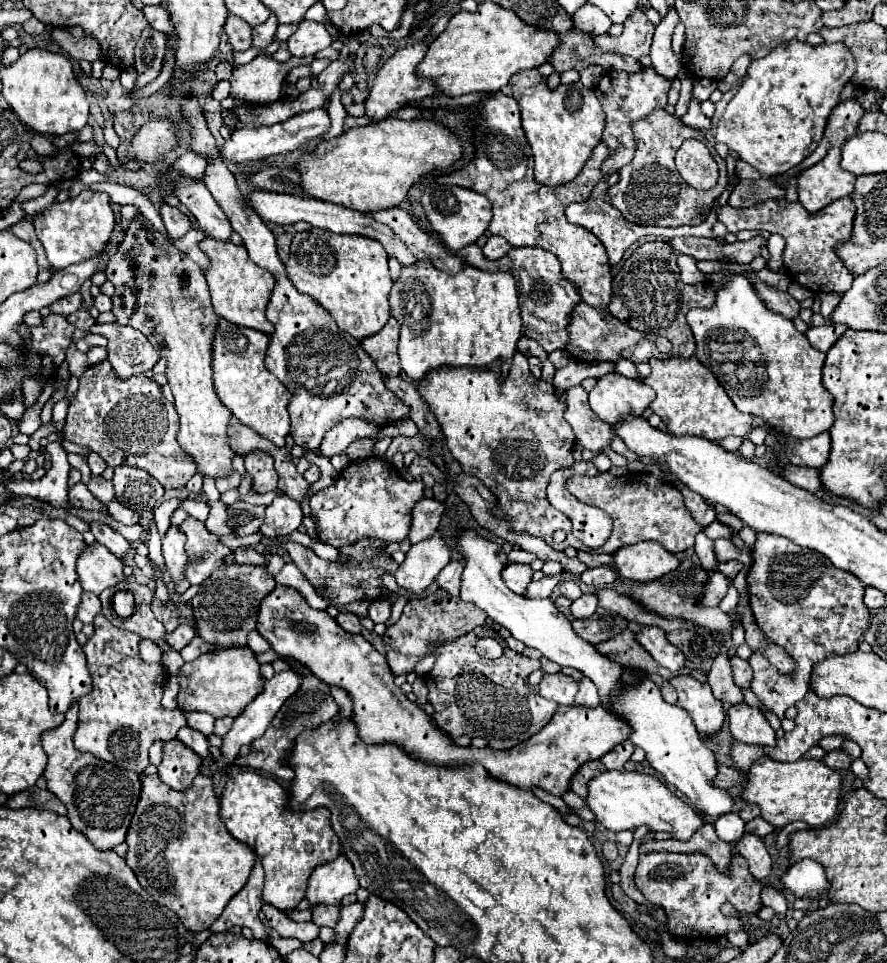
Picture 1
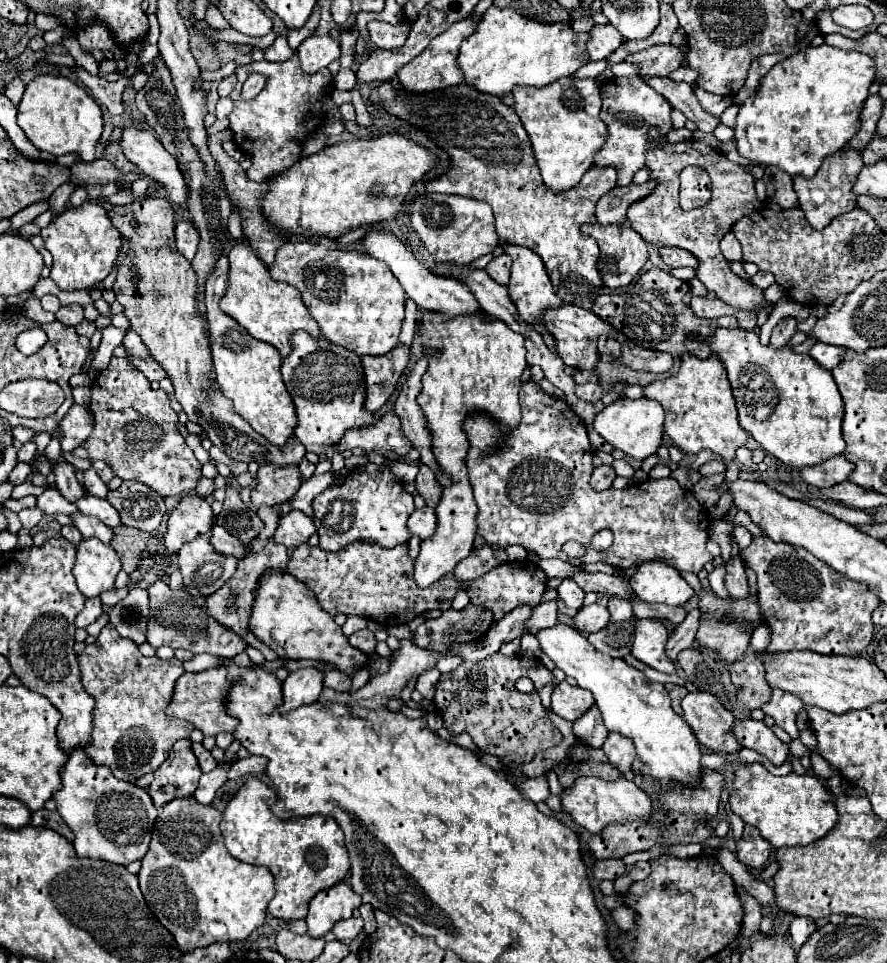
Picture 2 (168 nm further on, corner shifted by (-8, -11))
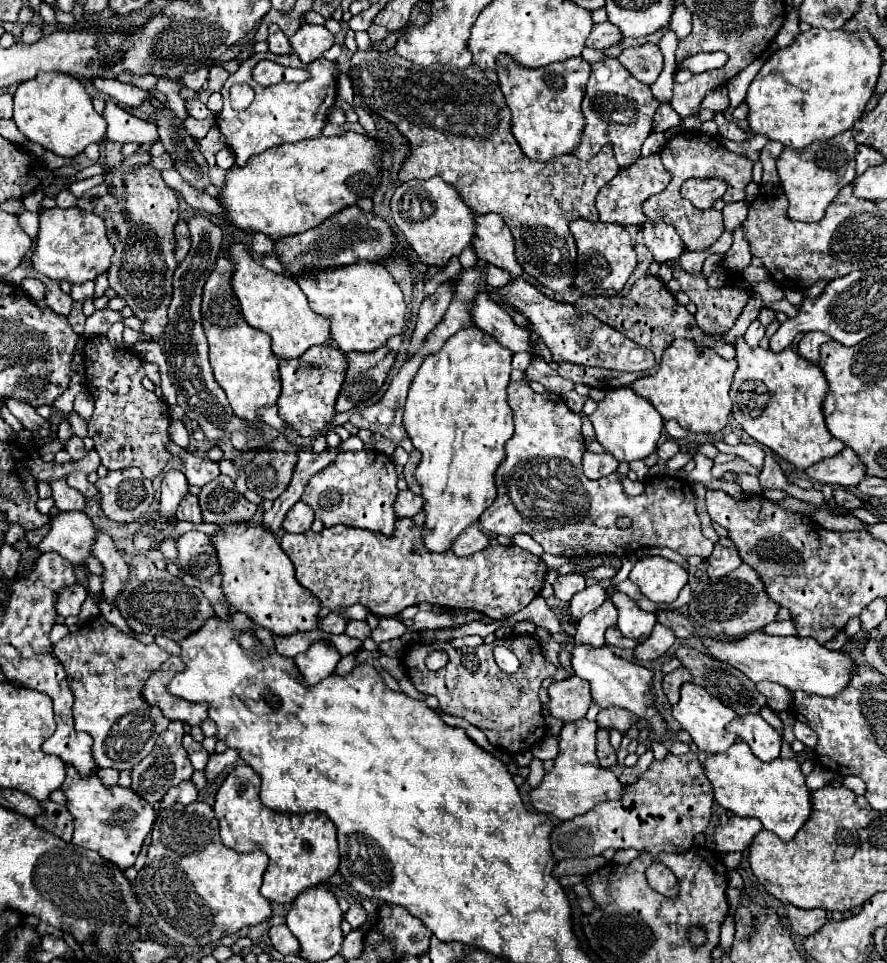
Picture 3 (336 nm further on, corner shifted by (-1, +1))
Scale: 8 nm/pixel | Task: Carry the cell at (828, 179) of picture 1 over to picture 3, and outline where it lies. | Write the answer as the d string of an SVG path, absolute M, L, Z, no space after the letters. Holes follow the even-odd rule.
M851 131L839 133L825 143L809 145L807 149L793 151L783 149L781 157L777 159L777 171L781 177L783 191L789 199L787 215L795 221L813 223L825 215L827 205L837 197L837 193L855 179L855 139Z

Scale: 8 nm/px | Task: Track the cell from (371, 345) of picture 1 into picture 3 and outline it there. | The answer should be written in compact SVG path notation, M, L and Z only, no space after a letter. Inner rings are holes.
M381 347L371 353L349 353L347 361L347 377L339 393L339 401L335 405L335 409L339 411L359 407L381 389L395 361L395 351L391 351L389 347Z

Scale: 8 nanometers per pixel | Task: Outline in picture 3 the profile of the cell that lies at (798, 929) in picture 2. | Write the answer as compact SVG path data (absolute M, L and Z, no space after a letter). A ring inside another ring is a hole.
M785 903L783 909L785 909L785 917L787 917L791 929L799 937L807 937L807 935L815 933L815 929L823 927L827 921L827 913L823 909L799 909L789 903Z

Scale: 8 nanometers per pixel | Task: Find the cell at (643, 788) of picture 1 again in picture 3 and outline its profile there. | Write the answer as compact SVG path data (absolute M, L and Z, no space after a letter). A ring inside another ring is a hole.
M577 719L567 721L559 735L559 755L555 759L555 767L545 773L543 783L531 791L531 805L535 811L553 815L561 821L573 819L577 815L585 815L601 801L619 799L623 793L623 783L619 777L608 768L599 767L595 757L595 733L599 725L597 721Z

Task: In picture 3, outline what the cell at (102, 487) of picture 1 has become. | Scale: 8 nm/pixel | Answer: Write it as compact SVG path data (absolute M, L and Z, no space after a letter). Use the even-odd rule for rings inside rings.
M73 435L73 437L65 443L65 451L71 455L71 461L79 461L79 459L83 459L85 453L87 453L87 449L85 449L85 445L83 445L83 439L77 437L77 435Z

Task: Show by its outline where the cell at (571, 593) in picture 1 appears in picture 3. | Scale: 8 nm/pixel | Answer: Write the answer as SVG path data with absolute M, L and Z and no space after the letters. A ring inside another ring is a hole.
M569 573L569 575L557 575L555 583L553 583L553 591L555 597L561 601L571 601L571 597L579 591L585 589L585 579L581 575Z

